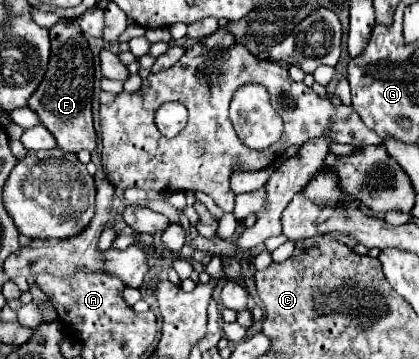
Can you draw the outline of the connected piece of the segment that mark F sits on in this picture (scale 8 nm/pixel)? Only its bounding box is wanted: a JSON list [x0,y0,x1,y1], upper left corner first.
[29,19,97,153]

